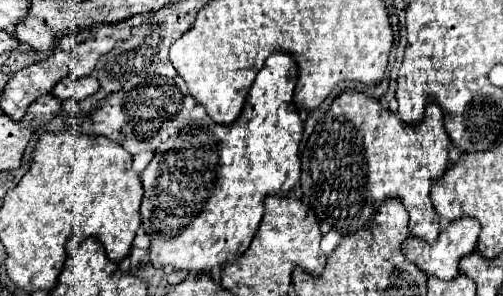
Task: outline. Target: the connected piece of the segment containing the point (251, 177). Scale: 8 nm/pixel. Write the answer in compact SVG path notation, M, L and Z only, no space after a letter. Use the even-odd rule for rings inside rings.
M275 52L259 70L243 112L231 128L219 128L219 124L205 116L199 122L183 126L157 148L153 160L141 174L145 190L141 202L141 222L151 238L151 264L155 268L201 276L217 266L239 260L259 228L263 200L267 196L287 196L299 182L299 142L303 122L293 106L295 80L297 66L291 56Z

